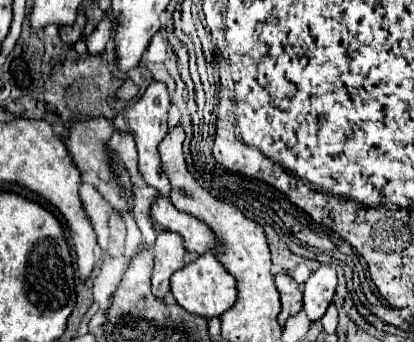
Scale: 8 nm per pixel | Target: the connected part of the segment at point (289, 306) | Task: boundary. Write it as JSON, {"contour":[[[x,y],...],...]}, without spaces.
{"contour":[[[278,273],[276,275],[276,287],[280,291],[280,299],[282,299],[282,311],[280,311],[280,325],[284,325],[284,321],[290,315],[296,315],[302,307],[302,291],[300,285],[288,275],[288,273]]]}

